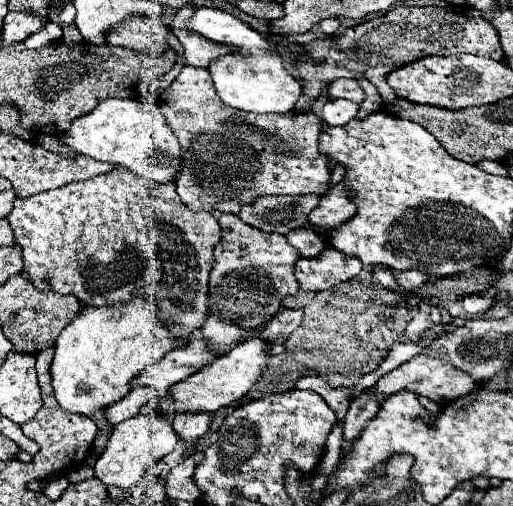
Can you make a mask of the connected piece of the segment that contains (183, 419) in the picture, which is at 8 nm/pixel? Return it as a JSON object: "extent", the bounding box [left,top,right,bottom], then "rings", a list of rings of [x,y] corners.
{"extent":[173,413,209,457],"rings":[[[183,413],[183,415],[173,419],[173,429],[175,429],[177,437],[187,443],[187,451],[183,453],[183,457],[189,457],[189,455],[193,455],[191,449],[197,447],[203,441],[203,437],[207,437],[209,415],[207,413],[195,413],[195,415],[187,417]]]}

